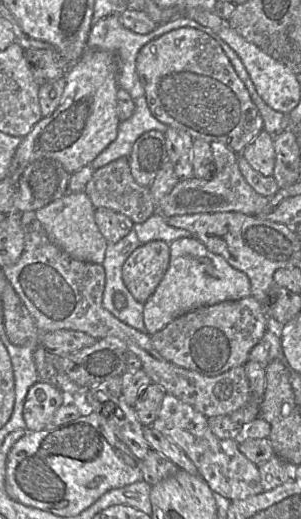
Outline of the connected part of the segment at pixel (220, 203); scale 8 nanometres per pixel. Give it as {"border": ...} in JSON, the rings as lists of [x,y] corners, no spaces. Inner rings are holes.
{"border":[[[216,141],[210,143],[210,148],[215,164],[213,177],[210,180],[205,180],[193,176],[189,179],[179,180],[157,206],[157,212],[164,218],[218,212],[238,212],[246,215],[256,215],[268,204],[269,198],[256,193],[243,178],[237,164],[238,154]]]}

